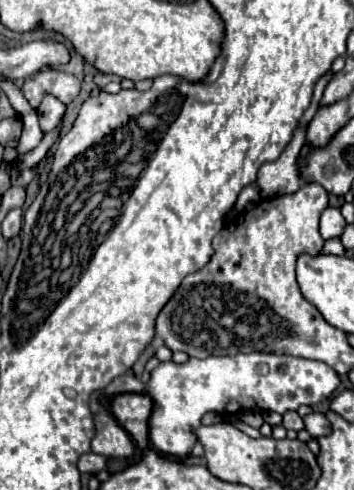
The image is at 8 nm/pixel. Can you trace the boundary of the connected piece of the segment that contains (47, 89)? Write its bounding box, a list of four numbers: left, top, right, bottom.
[21,69,81,109]

